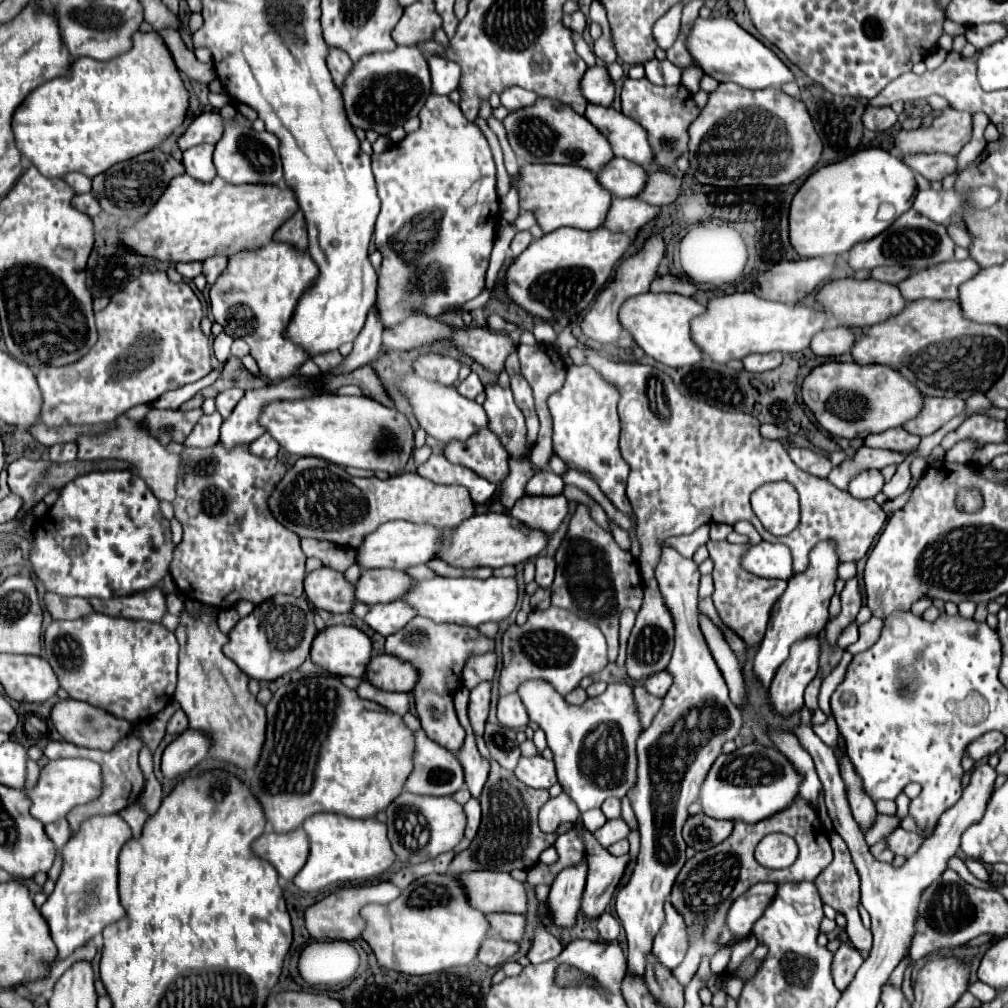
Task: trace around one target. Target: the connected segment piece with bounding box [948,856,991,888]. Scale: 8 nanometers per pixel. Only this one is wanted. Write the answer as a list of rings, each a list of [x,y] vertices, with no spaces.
[[[952,857],[948,862],[948,867],[954,870],[965,882],[979,888],[991,888],[987,882],[977,879],[966,867],[965,863],[958,857]]]

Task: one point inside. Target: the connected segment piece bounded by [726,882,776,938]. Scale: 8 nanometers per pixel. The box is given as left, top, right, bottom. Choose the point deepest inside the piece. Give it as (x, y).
(747, 909)

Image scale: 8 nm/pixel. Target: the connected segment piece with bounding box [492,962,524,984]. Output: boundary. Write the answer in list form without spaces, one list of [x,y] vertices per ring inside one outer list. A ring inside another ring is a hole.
[[[506,962],[504,966],[500,966],[498,972],[494,974],[492,978],[492,984],[498,984],[498,982],[502,982],[504,978],[518,976],[520,972],[523,970],[523,966],[521,966],[518,962]]]

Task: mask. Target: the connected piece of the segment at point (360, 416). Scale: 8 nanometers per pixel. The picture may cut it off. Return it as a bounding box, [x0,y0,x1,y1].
[260,396,414,476]

